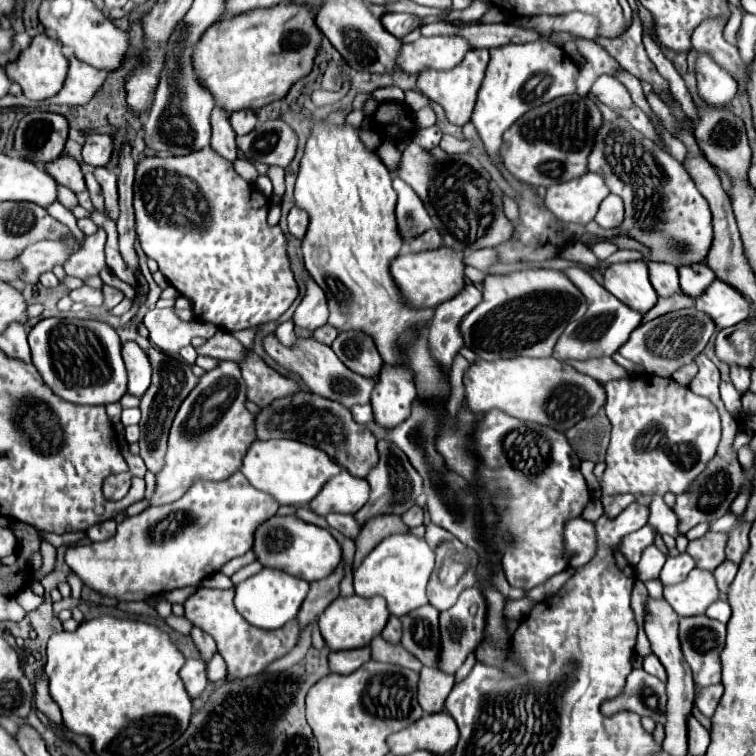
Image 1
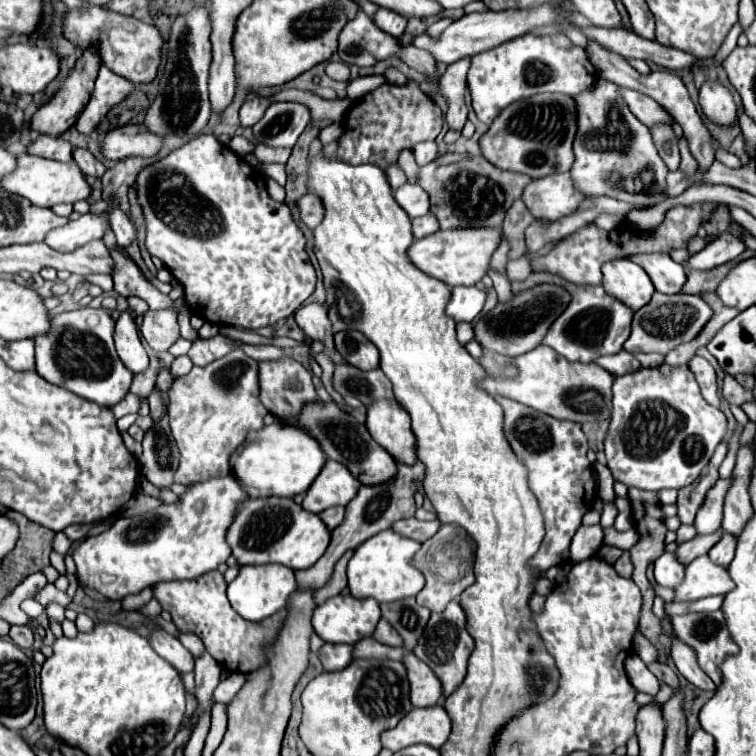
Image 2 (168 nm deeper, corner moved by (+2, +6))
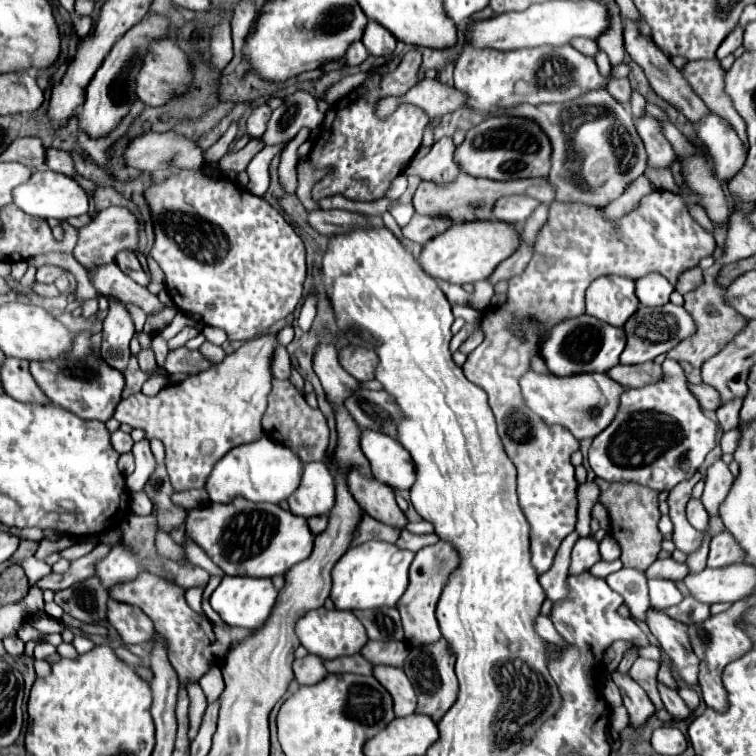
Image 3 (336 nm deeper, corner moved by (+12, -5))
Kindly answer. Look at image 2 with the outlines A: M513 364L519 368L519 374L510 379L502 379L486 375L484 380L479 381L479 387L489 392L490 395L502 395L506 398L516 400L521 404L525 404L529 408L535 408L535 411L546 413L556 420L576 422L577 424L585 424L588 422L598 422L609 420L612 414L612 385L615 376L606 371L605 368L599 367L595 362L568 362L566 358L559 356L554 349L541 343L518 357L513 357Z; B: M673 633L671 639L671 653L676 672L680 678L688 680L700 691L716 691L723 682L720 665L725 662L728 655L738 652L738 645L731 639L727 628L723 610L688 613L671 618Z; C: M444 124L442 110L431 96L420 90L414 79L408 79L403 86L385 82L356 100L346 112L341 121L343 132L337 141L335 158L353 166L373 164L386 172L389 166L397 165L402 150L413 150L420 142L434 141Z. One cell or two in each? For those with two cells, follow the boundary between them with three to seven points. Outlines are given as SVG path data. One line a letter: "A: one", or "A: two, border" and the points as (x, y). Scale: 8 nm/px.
A: one
B: two, border (673, 632), (694, 650), (697, 664), (716, 686)
C: one

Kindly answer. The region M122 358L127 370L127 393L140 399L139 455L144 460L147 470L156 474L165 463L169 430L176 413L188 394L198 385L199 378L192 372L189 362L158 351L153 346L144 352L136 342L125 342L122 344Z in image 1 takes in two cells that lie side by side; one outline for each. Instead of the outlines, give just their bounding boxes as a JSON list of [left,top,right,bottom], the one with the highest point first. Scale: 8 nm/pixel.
[[122,341,152,399],[139,347,199,474]]

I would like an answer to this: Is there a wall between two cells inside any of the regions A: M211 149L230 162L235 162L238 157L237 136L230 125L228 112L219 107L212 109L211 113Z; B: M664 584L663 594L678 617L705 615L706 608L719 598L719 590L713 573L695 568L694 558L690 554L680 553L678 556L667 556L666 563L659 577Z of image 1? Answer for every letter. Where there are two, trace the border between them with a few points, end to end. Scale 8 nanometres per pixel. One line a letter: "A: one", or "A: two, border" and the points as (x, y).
A: one
B: two, border (694, 568), (680, 581), (664, 585)

